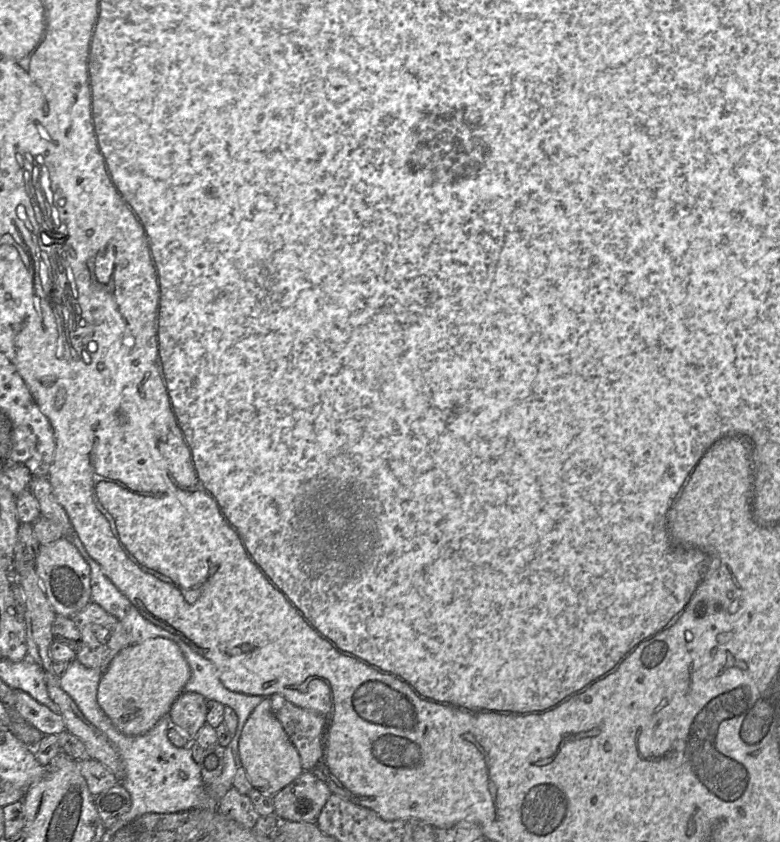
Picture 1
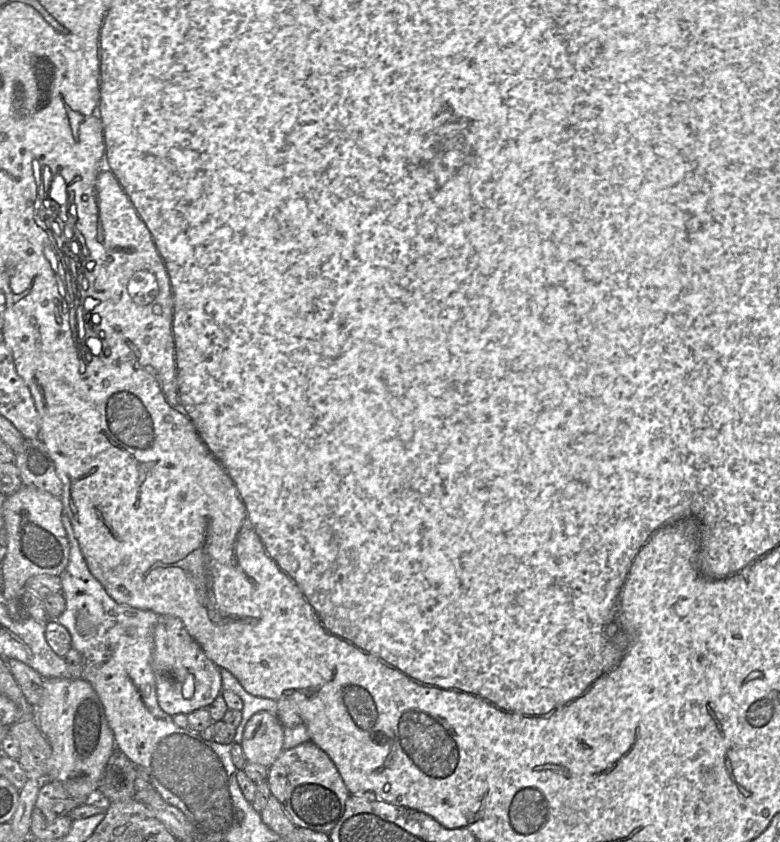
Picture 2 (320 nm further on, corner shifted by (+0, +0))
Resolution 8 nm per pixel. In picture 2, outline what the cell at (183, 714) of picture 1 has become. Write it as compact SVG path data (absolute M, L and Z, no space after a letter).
M159 615L154 627L152 669L160 708L170 716L190 714L208 708L222 694L220 668L204 653L182 621L170 615Z

